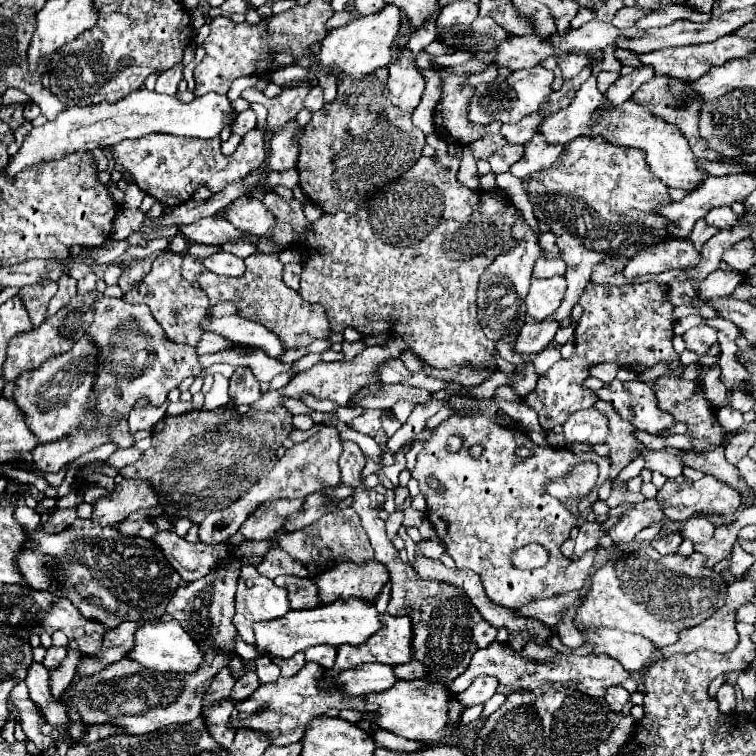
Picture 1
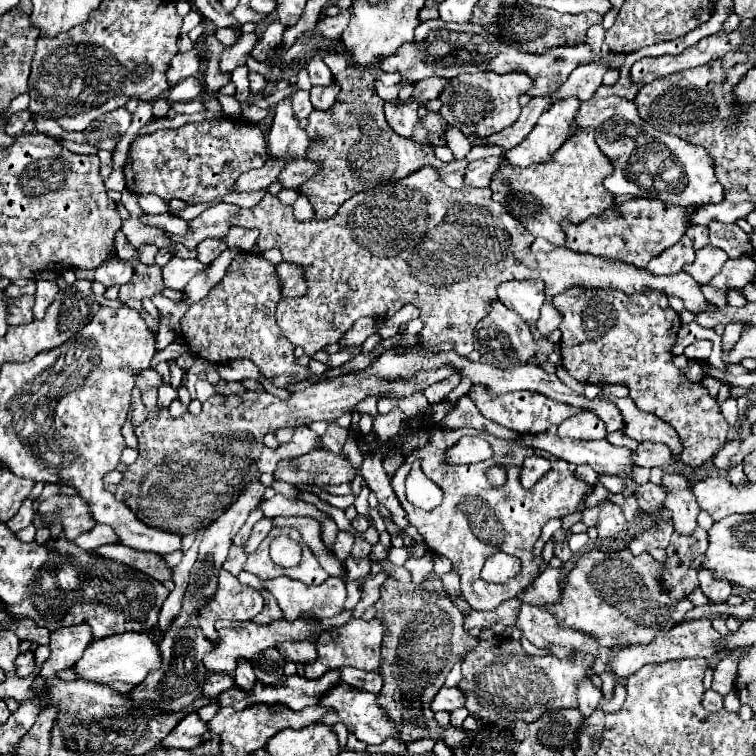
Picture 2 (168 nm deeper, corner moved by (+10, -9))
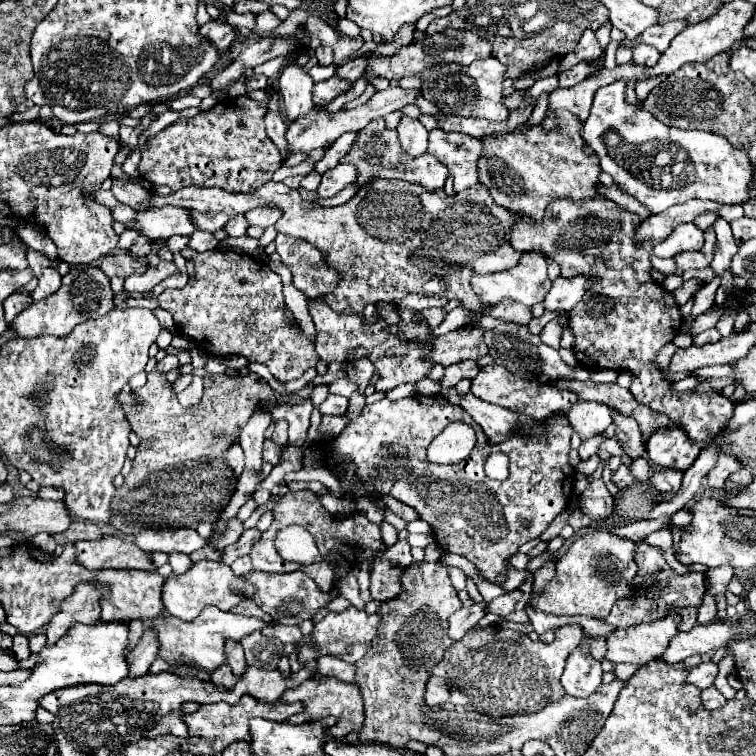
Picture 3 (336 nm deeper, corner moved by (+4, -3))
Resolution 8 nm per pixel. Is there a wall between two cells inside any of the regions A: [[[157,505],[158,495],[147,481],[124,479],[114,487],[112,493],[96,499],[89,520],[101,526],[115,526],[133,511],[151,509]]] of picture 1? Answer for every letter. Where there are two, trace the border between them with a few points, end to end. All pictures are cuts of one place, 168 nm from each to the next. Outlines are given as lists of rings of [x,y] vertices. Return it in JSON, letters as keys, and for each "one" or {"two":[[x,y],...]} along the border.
{"A":"one"}

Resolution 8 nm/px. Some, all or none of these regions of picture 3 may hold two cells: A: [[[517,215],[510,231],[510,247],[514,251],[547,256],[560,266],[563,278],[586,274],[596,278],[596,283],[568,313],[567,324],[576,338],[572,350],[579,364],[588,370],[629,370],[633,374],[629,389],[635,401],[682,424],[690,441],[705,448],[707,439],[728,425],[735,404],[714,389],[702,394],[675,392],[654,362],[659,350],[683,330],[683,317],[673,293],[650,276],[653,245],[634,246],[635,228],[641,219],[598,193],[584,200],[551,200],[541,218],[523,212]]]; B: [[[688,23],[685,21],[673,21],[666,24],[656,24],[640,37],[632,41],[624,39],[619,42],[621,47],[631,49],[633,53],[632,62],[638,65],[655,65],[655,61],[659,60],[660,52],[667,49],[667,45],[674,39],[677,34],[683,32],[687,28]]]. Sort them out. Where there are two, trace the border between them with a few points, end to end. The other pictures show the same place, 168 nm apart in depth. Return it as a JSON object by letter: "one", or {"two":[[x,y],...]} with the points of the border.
{"A":"one","B":{"two":[[631,49],[637,42],[642,42],[653,45],[660,51]]}}

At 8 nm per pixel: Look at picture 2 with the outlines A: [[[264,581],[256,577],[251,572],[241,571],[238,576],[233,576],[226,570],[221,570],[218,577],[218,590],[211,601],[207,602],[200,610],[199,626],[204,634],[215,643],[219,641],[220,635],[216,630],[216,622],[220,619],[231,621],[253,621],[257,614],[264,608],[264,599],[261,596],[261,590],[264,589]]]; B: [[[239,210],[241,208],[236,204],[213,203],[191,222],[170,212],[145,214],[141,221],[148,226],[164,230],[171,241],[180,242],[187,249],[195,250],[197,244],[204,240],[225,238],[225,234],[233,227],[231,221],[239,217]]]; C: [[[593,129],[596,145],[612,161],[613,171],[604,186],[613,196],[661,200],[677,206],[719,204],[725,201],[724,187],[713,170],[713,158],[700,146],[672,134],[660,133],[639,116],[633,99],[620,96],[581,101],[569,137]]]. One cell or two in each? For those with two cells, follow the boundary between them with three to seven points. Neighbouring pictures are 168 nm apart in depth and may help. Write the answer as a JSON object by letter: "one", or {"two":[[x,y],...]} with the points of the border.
{"A":{"two":[[237,576],[242,583],[260,591]]},"B":{"two":[[190,222],[191,232],[186,236],[176,236],[169,232],[167,233]]},"C":"one"}

